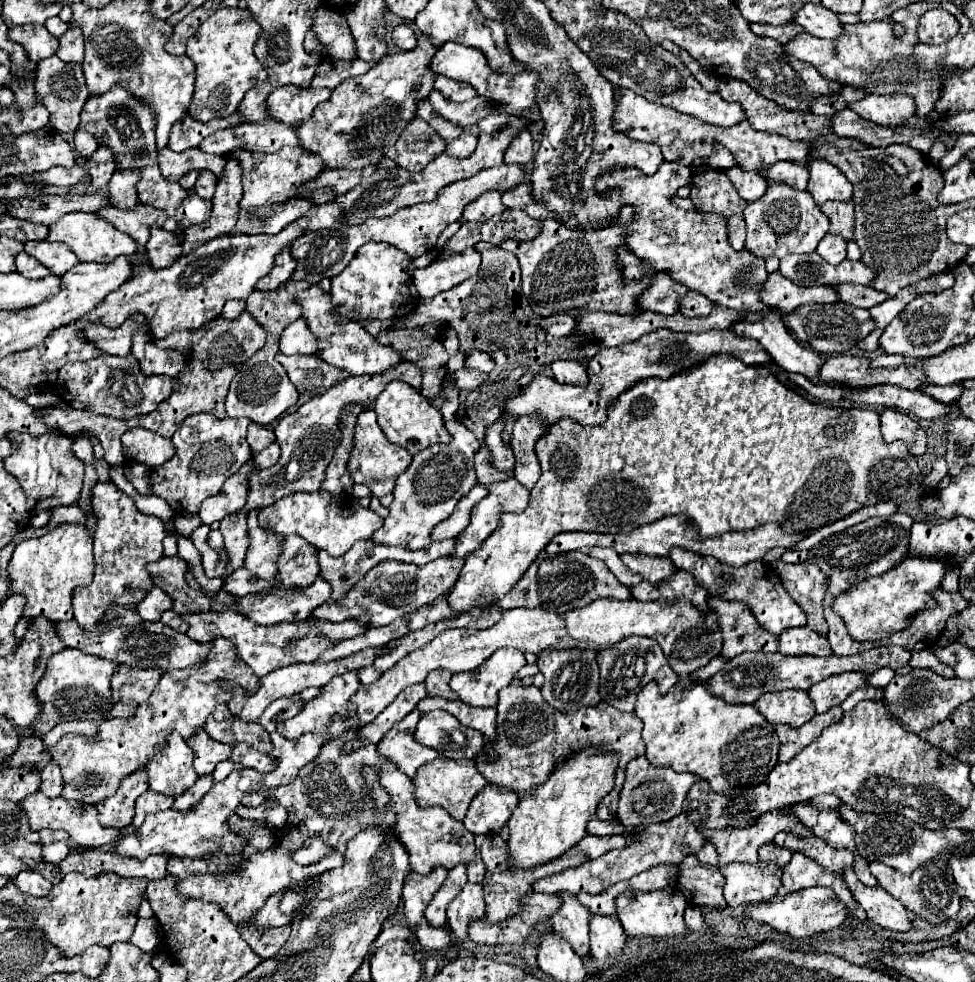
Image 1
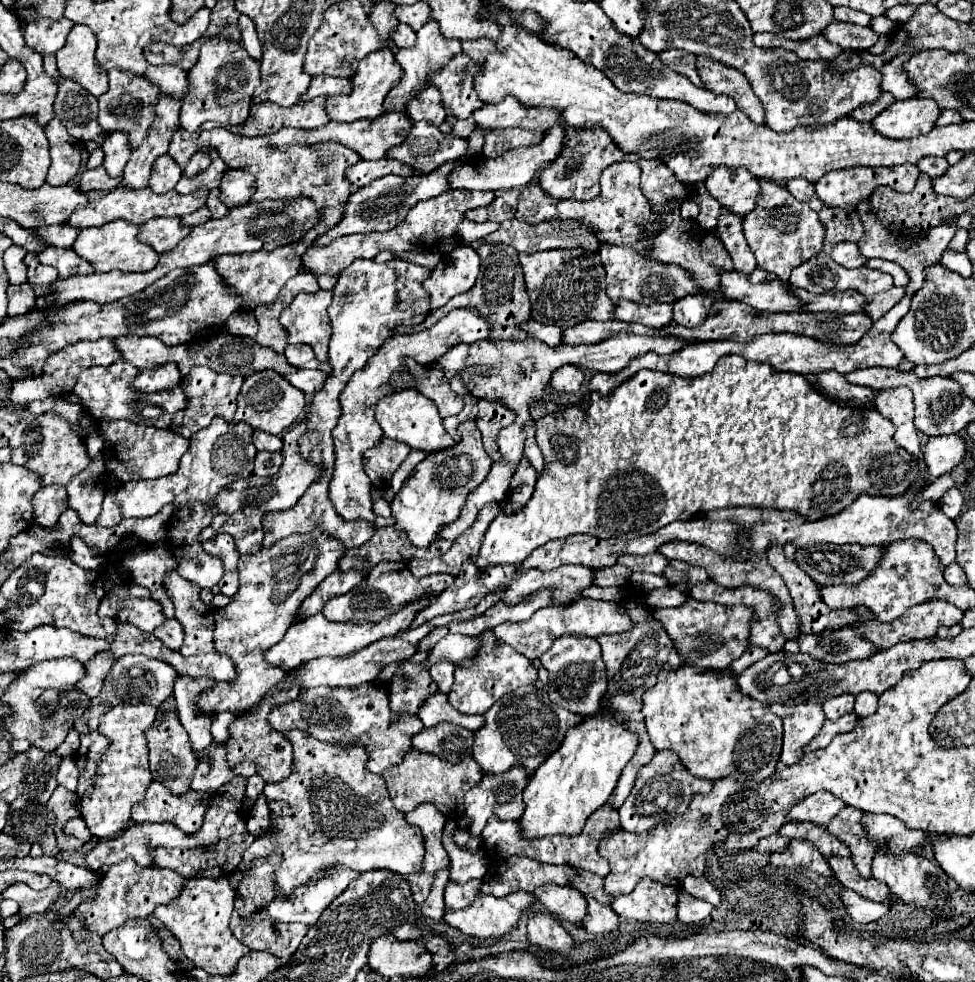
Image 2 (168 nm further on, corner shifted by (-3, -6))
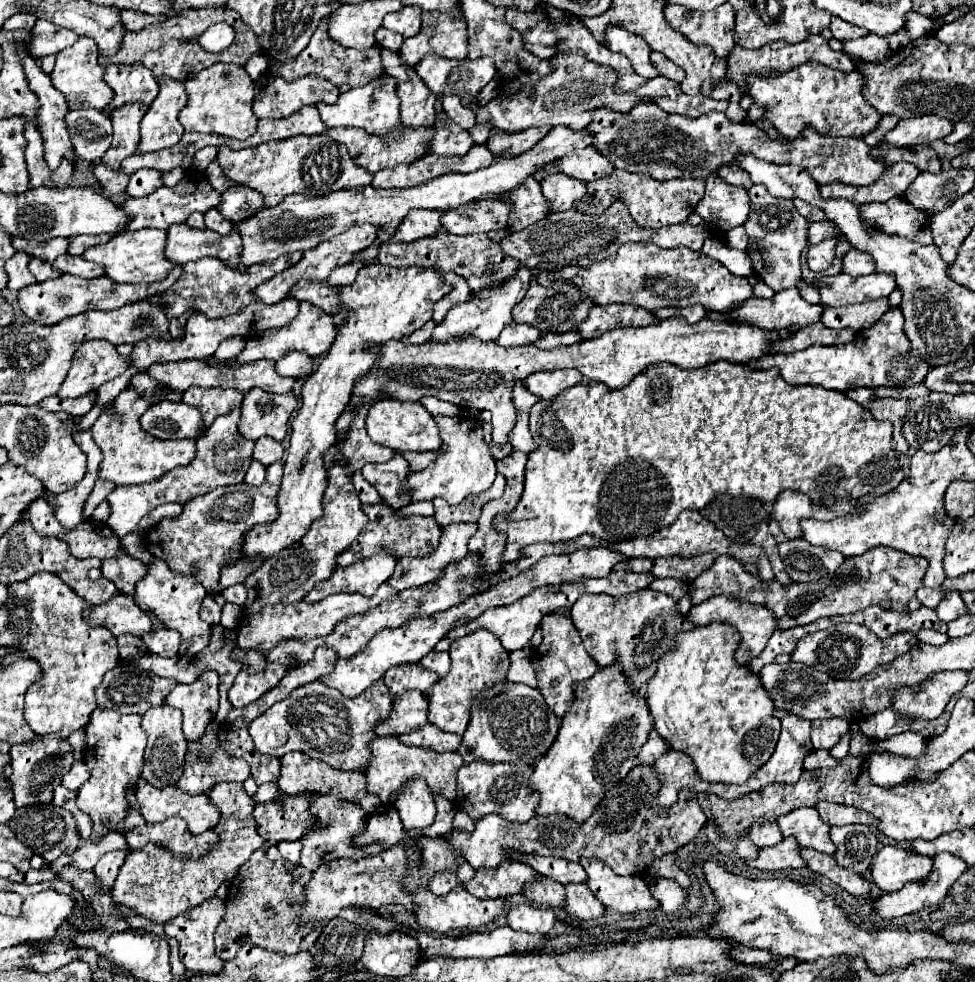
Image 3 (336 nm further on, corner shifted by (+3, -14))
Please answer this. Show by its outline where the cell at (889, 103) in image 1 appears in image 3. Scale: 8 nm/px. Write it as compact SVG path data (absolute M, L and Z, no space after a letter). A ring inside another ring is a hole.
M922 115L912 119L900 119L898 125L892 131L888 131L884 141L896 147L928 145L934 139L944 139L950 131L952 123L948 119L936 115Z

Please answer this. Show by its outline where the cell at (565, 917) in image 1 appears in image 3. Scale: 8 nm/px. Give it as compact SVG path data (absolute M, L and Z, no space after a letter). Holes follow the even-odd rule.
M540 879L538 883L534 885L528 885L524 889L524 897L540 907L566 907L566 891L564 891L564 885L552 881L552 879Z

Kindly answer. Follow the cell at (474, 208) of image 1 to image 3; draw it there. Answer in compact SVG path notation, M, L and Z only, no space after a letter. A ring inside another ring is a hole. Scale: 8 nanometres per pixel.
M500 197L480 199L474 205L458 207L442 215L442 227L454 235L486 233L508 229L508 217L512 213L512 203Z

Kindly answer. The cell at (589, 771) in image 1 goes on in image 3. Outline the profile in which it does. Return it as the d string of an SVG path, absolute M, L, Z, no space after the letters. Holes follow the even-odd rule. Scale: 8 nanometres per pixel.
M620 667L598 669L592 679L574 687L576 701L564 715L558 739L536 763L530 789L540 795L536 815L560 813L584 823L600 799L636 765L636 755L652 731L652 717L642 695L630 693Z

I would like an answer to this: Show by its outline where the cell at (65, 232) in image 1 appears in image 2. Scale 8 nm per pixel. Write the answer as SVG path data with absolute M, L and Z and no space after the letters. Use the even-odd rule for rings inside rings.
M114 221L114 223L108 223L106 227L86 227L80 231L72 249L80 257L90 261L96 273L106 273L114 269L126 271L126 273L150 271L158 265L160 253L156 253L148 243L140 241L138 233L140 233L140 225L126 223L126 221Z

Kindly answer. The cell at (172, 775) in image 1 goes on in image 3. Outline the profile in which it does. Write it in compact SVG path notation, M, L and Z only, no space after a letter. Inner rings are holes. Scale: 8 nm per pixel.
M170 705L152 707L142 717L142 729L148 735L148 745L144 753L144 769L142 779L148 781L156 789L164 789L176 785L176 779L182 775L184 767L184 753L186 753L186 739L182 735L182 713Z

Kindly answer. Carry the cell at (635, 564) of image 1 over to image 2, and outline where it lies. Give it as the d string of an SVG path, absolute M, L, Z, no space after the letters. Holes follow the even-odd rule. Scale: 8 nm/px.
M648 553L648 555L642 555L642 557L632 557L632 555L622 555L618 559L620 565L626 565L630 567L632 571L642 571L642 573L656 573L660 575L664 571L664 567L668 565L666 557L664 555L658 555L658 553Z

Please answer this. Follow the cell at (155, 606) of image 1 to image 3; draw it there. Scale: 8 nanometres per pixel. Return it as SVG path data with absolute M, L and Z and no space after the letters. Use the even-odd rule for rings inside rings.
M122 593L110 599L110 603L84 613L84 619L92 625L108 627L116 637L122 633L142 637L152 629L152 621L148 613L140 611L140 607L136 607L136 601Z

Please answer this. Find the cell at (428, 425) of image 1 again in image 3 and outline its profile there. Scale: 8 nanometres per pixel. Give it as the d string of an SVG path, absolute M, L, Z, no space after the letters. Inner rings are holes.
M384 399L384 401L374 403L368 411L368 417L366 417L366 431L368 431L370 439L374 439L380 445L392 447L398 453L404 453L404 451L438 451L442 445L434 417L418 401Z

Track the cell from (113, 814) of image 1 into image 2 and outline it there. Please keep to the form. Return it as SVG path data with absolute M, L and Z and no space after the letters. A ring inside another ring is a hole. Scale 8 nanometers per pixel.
M116 705L100 717L98 731L110 741L110 747L102 753L102 761L98 763L92 793L80 799L82 819L98 839L114 839L114 835L122 833L124 825L130 821L132 807L144 799L146 787L152 781L144 731L150 721L156 719L156 713L158 707L154 705Z

